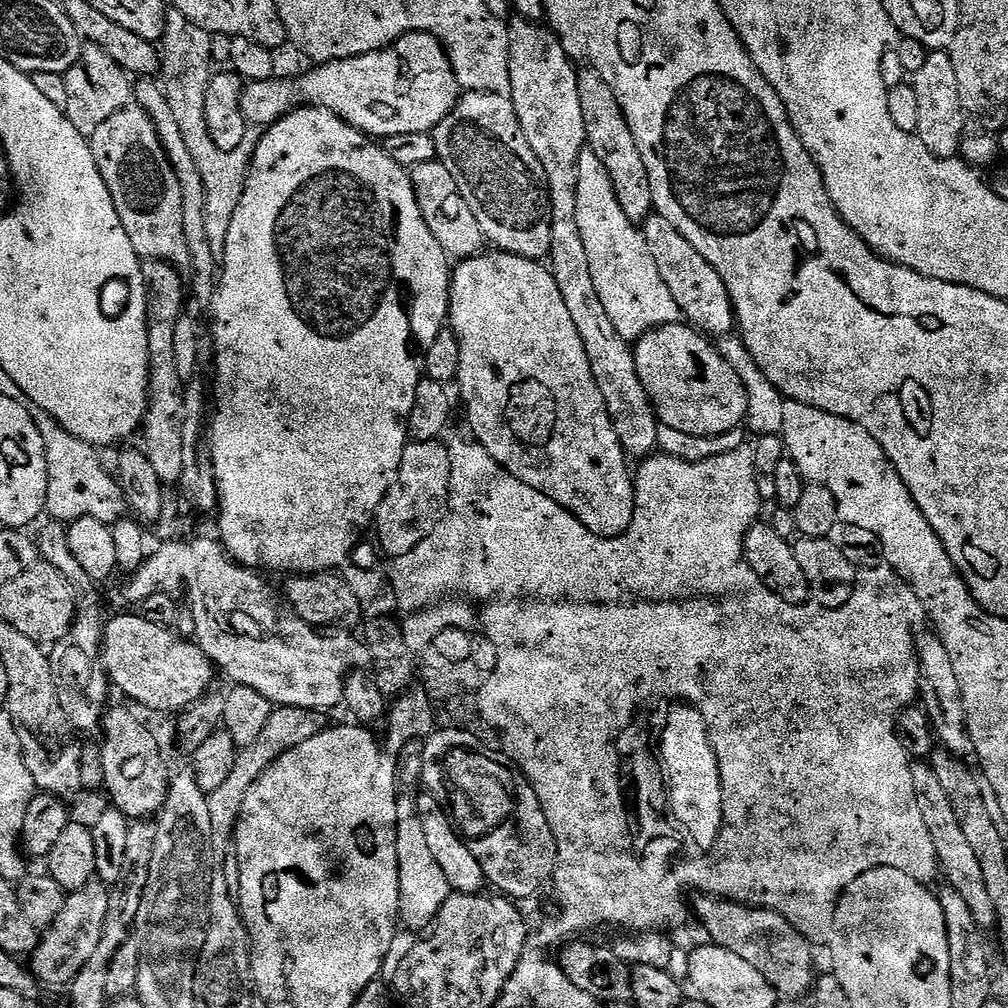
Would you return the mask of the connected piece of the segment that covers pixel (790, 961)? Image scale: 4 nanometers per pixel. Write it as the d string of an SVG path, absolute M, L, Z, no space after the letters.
M700 894L695 897L694 916L700 919L702 927L708 931L713 945L725 948L728 952L738 954L781 997L809 995L814 984L812 978L812 952L813 945L799 932L786 918L782 918L771 908L754 908L746 904L738 904L735 900L726 900L719 896Z

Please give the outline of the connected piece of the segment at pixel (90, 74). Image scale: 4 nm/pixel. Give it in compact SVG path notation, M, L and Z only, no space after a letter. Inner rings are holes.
M96 44L83 45L76 65L65 73L63 81L66 90L65 116L72 121L72 127L85 136L91 135L110 116L131 105L134 96L131 77Z

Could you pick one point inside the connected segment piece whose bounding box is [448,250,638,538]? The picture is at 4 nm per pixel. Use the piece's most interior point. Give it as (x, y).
(524, 372)

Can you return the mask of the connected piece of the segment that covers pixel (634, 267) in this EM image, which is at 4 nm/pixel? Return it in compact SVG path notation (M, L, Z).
M578 184L576 216L608 216L608 232L600 232L600 240L608 236L608 260L604 260L608 268L596 268L596 232L592 232L592 248L587 251L592 252L590 274L600 272L591 291L602 302L603 315L621 340L635 342L652 328L681 323L678 302L674 302L674 294L666 290L666 282L662 282L662 274L658 274L658 266L644 240L644 233L629 222L626 214L622 214L612 184Z

